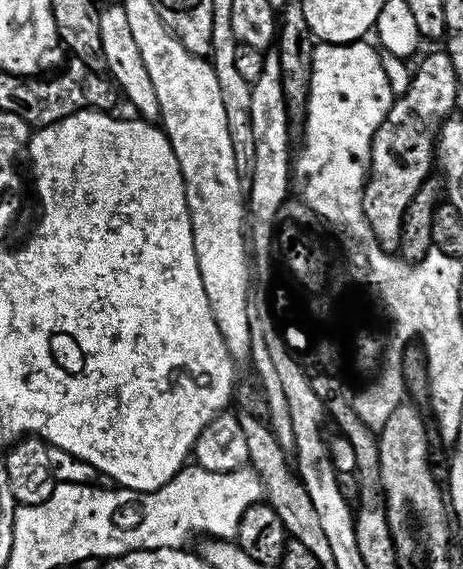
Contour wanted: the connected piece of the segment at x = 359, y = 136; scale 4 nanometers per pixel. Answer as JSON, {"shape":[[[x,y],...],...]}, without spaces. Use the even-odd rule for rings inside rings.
{"shape":[[[367,40],[335,45],[320,42],[314,45],[311,58],[311,80],[309,96],[304,99],[305,135],[301,138],[301,151],[296,151],[291,162],[291,174],[295,186],[301,189],[301,198],[305,206],[313,214],[318,214],[329,226],[341,222],[341,226],[349,226],[349,234],[353,234],[353,242],[361,246],[361,254],[373,256],[373,239],[376,235],[363,210],[363,196],[366,179],[370,176],[374,139],[378,131],[386,125],[389,112],[394,106],[393,94],[385,70],[381,64],[380,51]]]}

